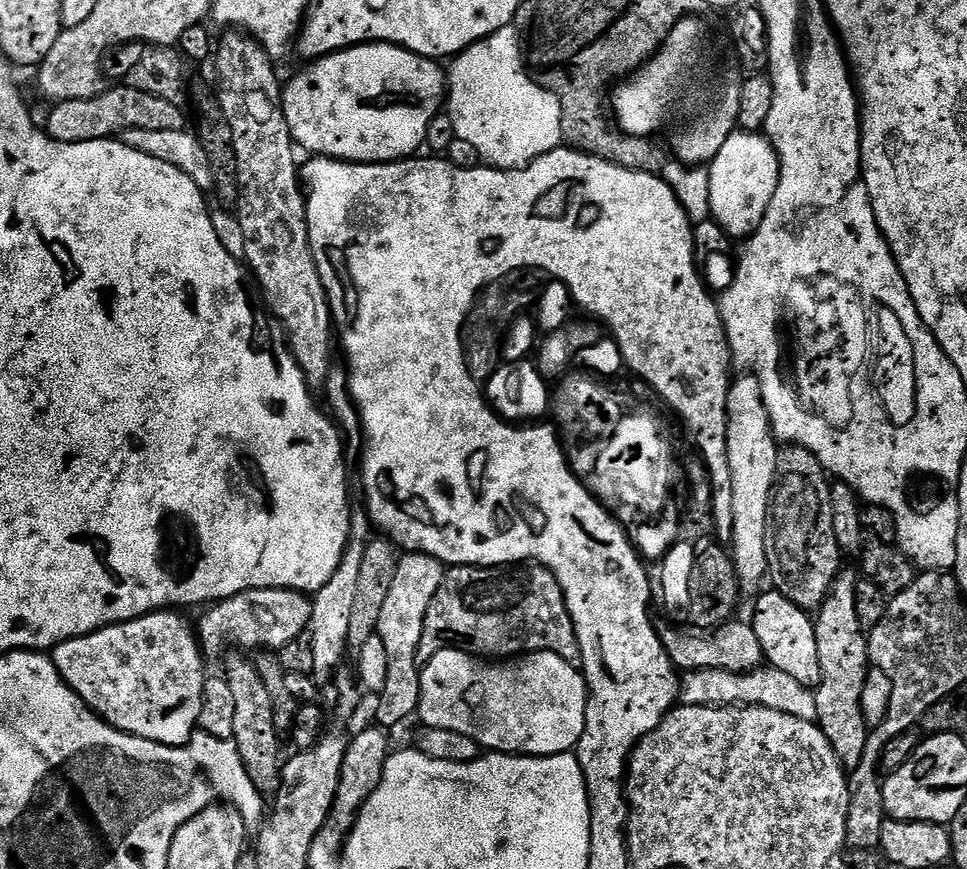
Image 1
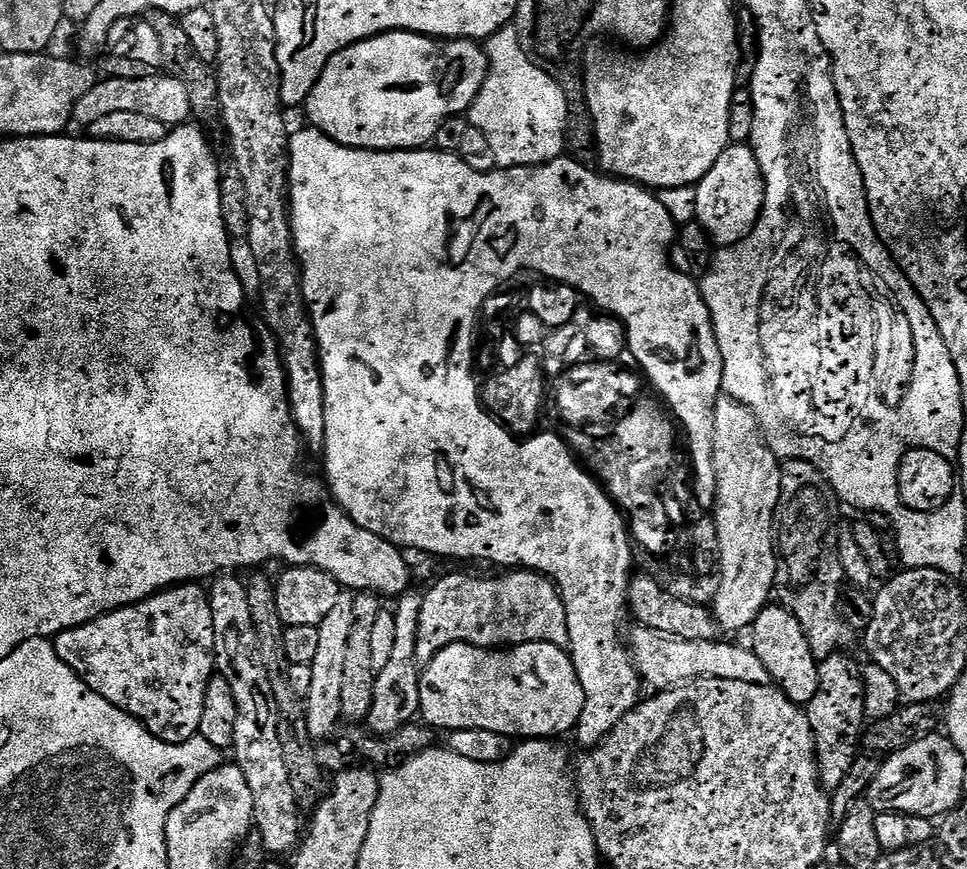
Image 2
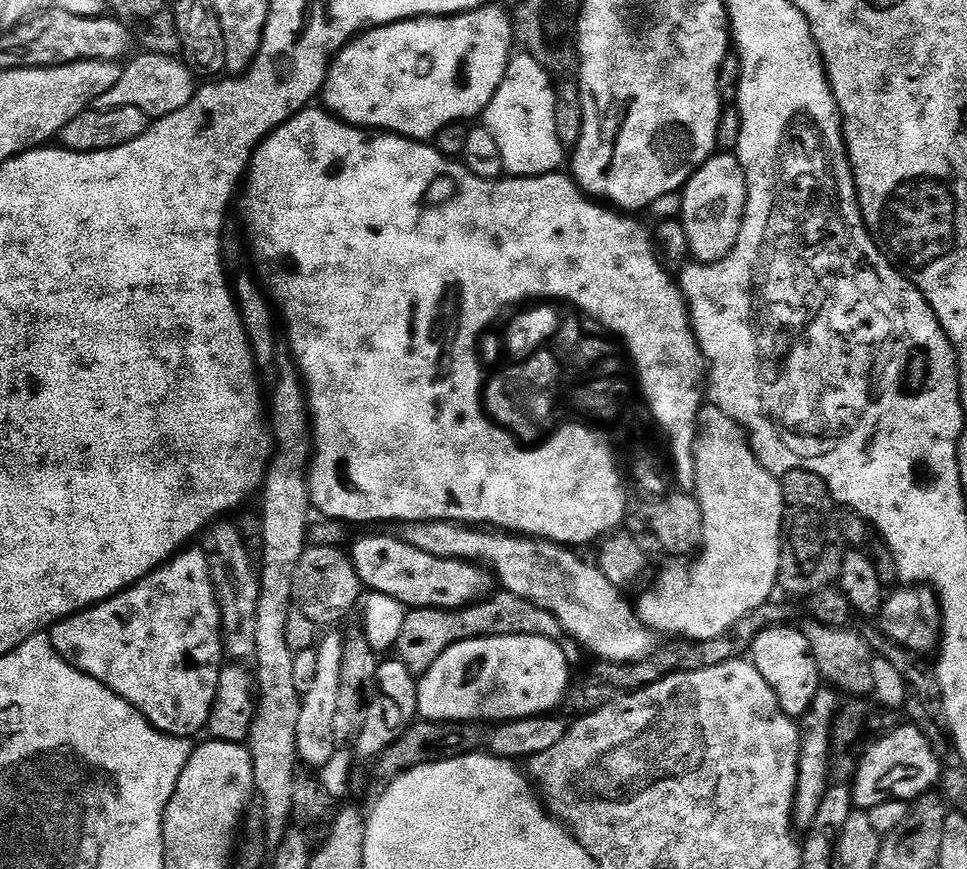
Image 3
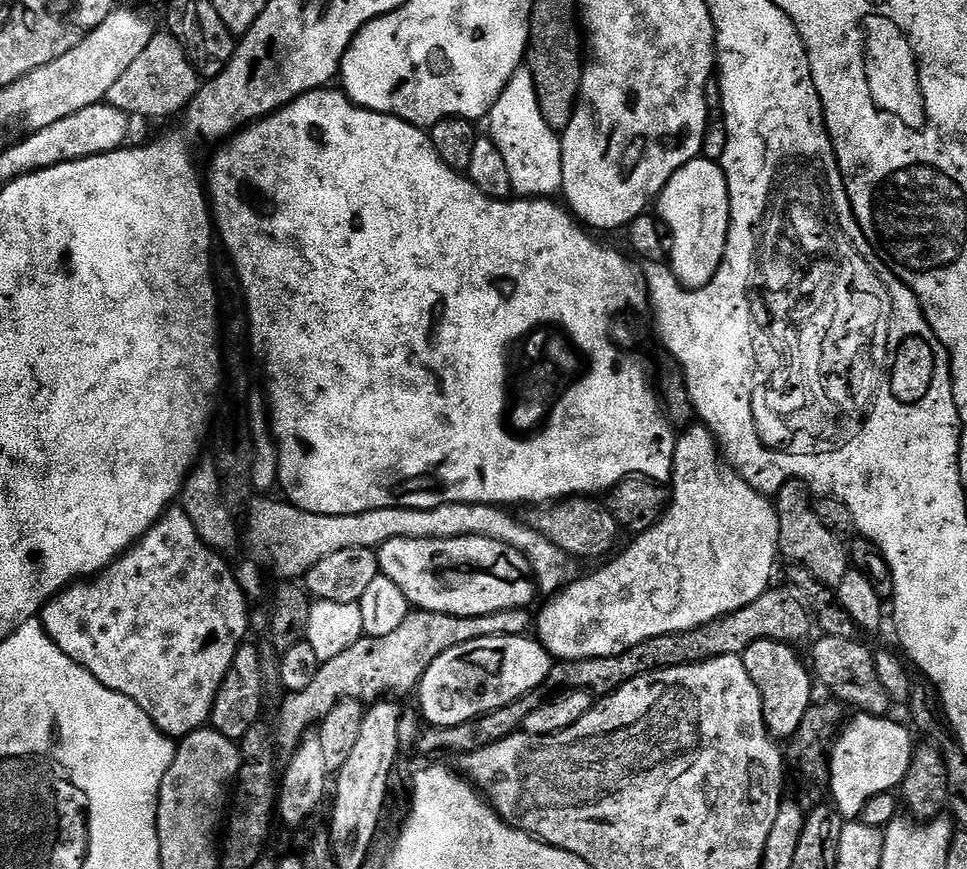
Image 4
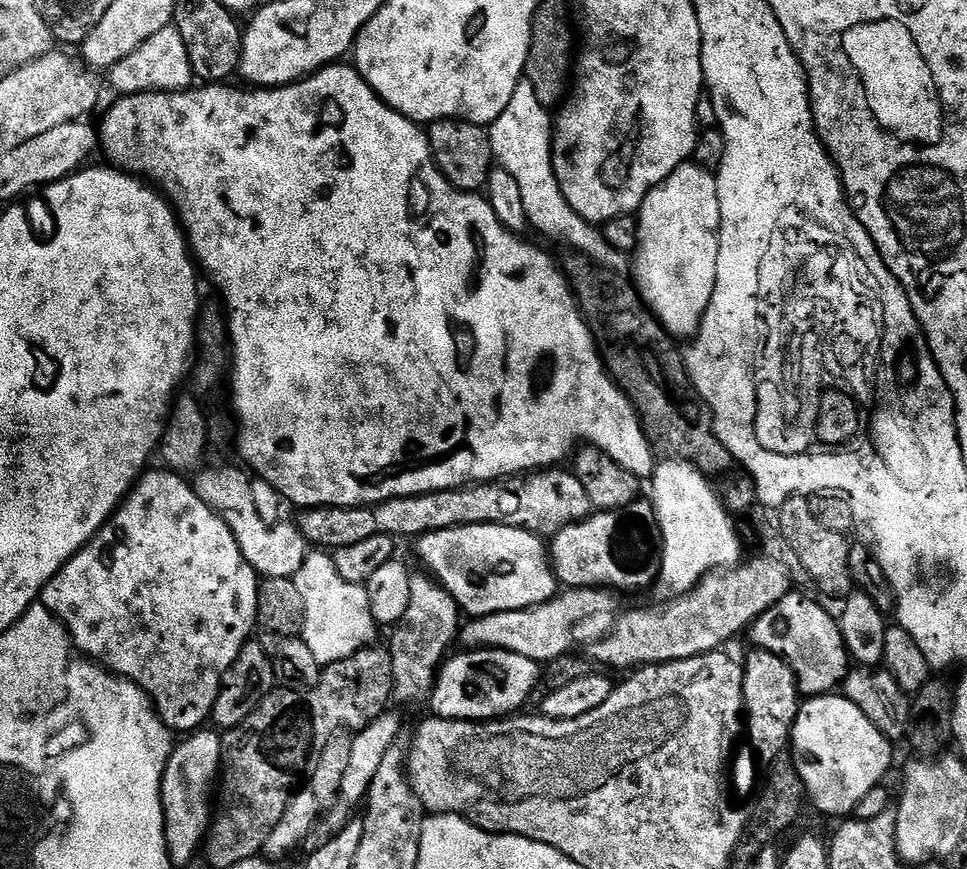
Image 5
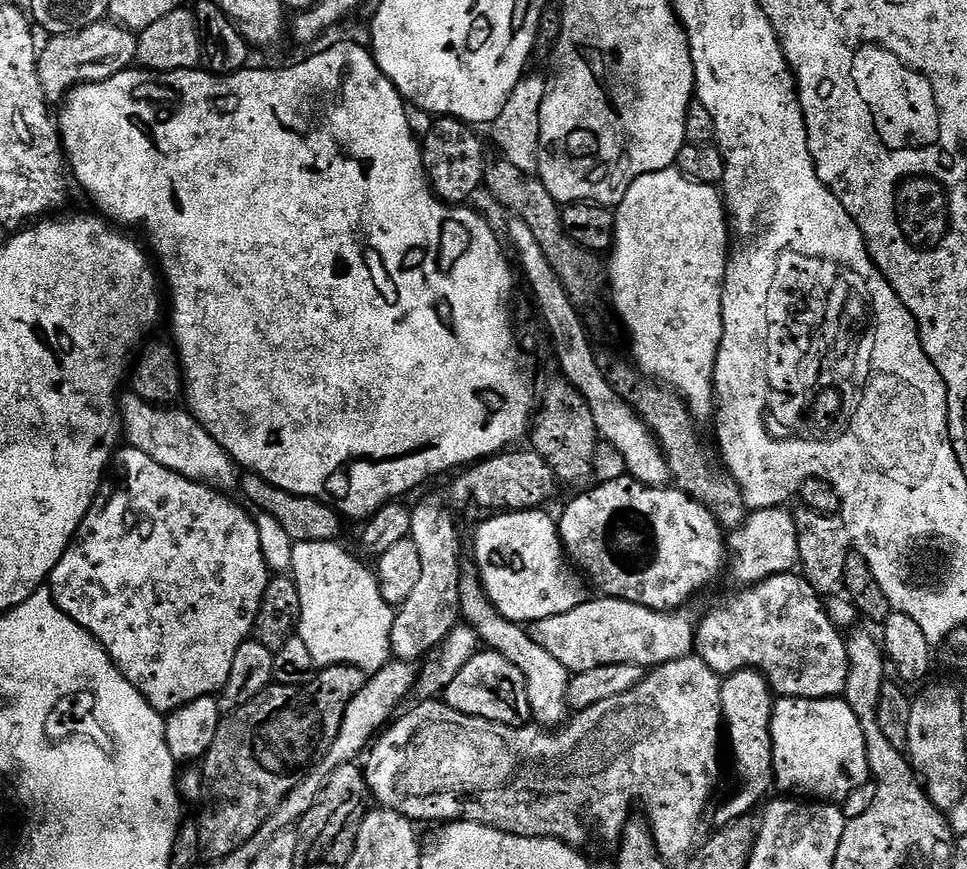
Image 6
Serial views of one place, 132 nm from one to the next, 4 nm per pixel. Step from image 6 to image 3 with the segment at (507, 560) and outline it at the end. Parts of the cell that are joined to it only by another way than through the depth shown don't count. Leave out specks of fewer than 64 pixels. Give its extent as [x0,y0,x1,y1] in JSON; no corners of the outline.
[350,536,489,609]

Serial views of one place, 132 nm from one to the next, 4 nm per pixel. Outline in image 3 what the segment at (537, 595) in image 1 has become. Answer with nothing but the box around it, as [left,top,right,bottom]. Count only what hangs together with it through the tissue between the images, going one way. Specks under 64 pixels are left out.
[394,590,562,678]

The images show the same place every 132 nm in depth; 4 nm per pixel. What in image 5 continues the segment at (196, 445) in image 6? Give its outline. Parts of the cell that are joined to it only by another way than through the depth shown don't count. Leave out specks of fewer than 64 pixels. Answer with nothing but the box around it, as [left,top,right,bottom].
[195,467,310,579]

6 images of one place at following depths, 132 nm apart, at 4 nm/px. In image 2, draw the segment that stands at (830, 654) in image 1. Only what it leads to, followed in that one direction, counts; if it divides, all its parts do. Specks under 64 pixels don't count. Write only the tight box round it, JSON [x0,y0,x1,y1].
[806,652,866,794]

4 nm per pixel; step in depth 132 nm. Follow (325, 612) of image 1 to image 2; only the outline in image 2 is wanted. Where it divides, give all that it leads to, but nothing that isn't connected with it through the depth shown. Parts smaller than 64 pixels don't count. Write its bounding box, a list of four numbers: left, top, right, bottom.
[303,594,353,742]

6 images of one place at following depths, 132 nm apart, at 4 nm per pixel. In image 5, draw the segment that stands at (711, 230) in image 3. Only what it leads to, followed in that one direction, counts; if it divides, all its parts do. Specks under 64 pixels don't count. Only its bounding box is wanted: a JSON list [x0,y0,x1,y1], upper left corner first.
[634,162,722,338]

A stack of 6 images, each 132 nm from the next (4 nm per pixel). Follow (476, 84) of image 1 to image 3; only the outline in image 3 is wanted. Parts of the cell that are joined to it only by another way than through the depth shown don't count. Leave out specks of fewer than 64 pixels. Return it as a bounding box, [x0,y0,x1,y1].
[482,55,566,177]

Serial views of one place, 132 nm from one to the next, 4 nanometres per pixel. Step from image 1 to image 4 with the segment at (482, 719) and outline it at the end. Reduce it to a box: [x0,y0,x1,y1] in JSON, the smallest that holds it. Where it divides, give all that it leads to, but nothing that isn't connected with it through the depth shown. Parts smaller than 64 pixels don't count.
[419,635,553,728]

